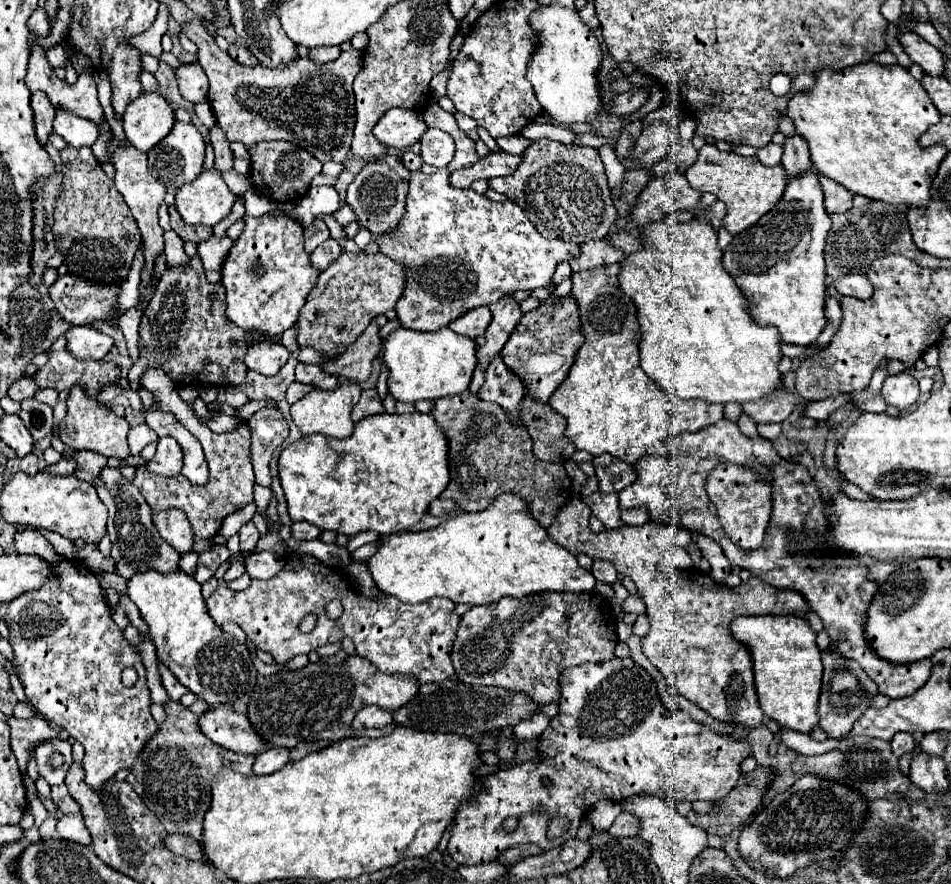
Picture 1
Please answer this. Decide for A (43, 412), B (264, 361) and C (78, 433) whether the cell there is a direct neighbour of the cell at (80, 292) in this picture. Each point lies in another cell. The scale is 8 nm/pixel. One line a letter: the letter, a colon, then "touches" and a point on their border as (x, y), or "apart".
A: apart
B: apart
C: apart

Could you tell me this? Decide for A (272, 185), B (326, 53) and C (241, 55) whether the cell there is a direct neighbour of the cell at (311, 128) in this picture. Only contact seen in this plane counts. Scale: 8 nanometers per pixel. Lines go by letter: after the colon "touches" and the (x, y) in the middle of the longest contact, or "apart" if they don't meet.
A: touches (292, 143)
B: touches (324, 62)
C: touches (239, 62)

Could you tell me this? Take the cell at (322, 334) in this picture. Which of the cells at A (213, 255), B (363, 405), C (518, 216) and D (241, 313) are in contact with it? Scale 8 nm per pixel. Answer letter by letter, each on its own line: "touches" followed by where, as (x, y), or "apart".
A: apart
B: apart
C: touches (402, 269)
D: touches (307, 297)

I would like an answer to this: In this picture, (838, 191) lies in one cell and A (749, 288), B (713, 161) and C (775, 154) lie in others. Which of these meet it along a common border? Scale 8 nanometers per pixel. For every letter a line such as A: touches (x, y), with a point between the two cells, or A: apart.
A: touches (822, 196)
B: apart
C: apart

